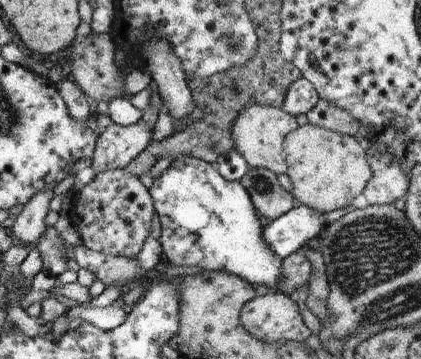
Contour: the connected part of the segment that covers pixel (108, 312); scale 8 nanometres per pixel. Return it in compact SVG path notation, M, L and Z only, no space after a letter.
M113 303L106 307L80 307L68 309L68 321L81 317L84 322L92 323L102 330L112 330L124 323L127 317L124 305Z

